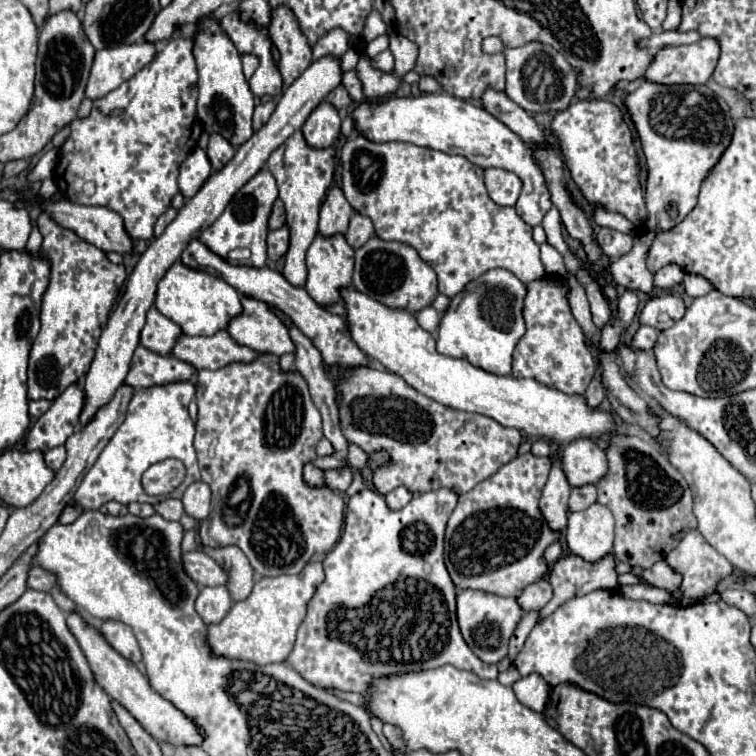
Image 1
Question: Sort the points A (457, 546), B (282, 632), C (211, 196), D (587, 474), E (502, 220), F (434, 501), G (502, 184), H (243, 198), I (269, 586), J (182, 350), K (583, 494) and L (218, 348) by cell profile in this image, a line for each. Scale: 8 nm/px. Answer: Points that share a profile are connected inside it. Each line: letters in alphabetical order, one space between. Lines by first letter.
A
B I
C
D
E
F
G
H
J L
K

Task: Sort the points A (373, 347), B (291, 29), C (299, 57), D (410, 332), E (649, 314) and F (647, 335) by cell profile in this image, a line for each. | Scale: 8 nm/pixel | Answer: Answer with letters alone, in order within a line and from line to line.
A D
B C
E
F

